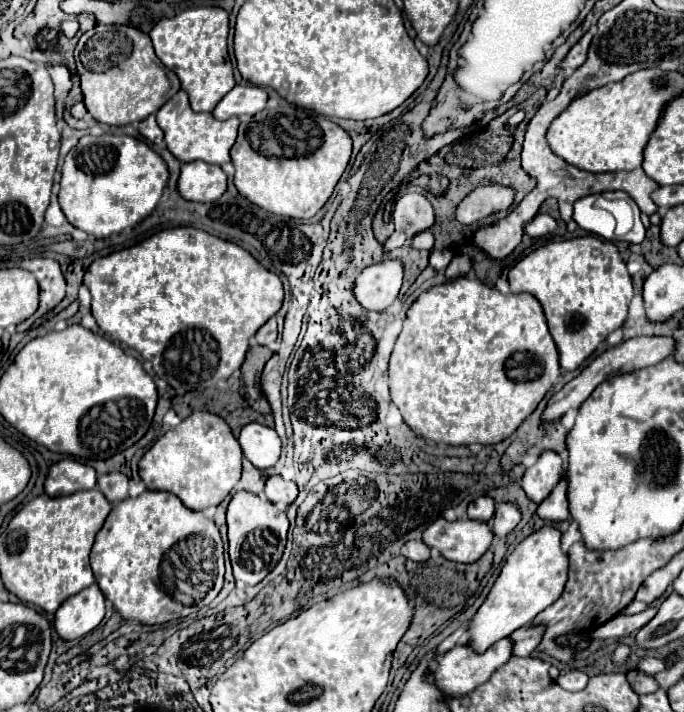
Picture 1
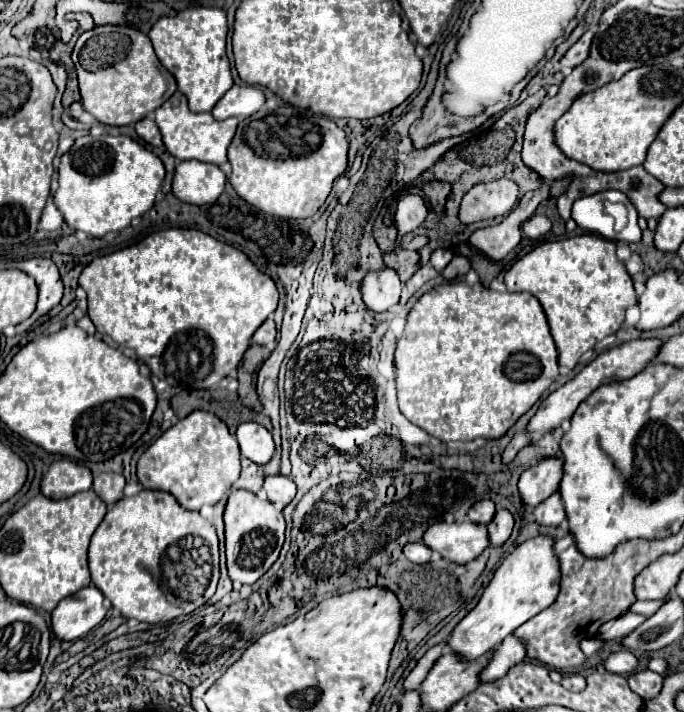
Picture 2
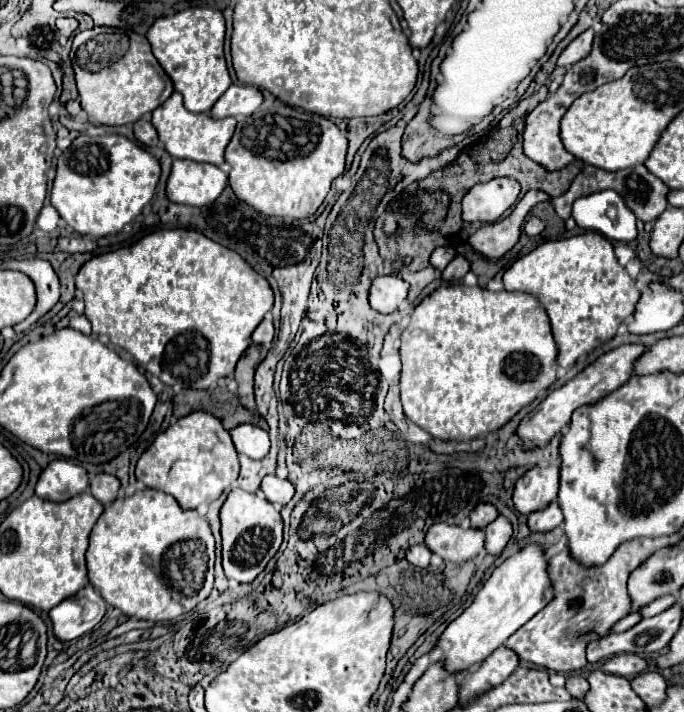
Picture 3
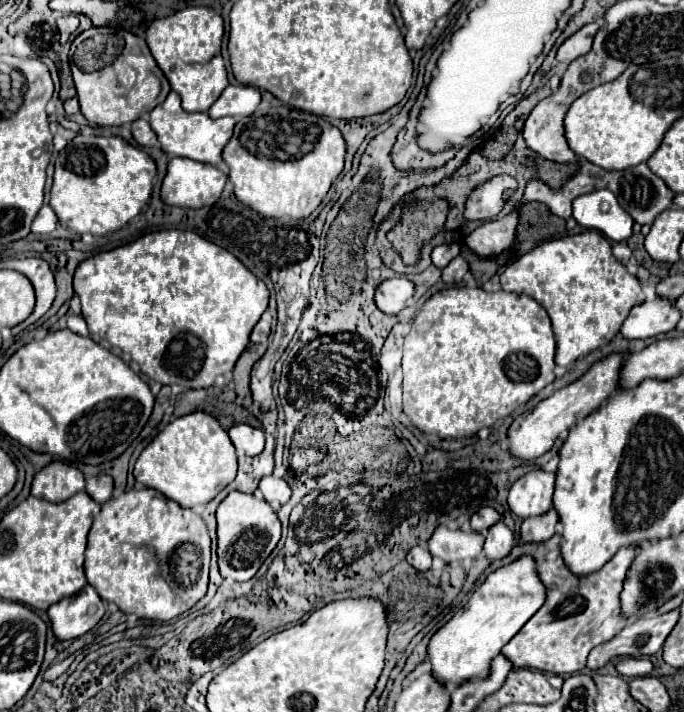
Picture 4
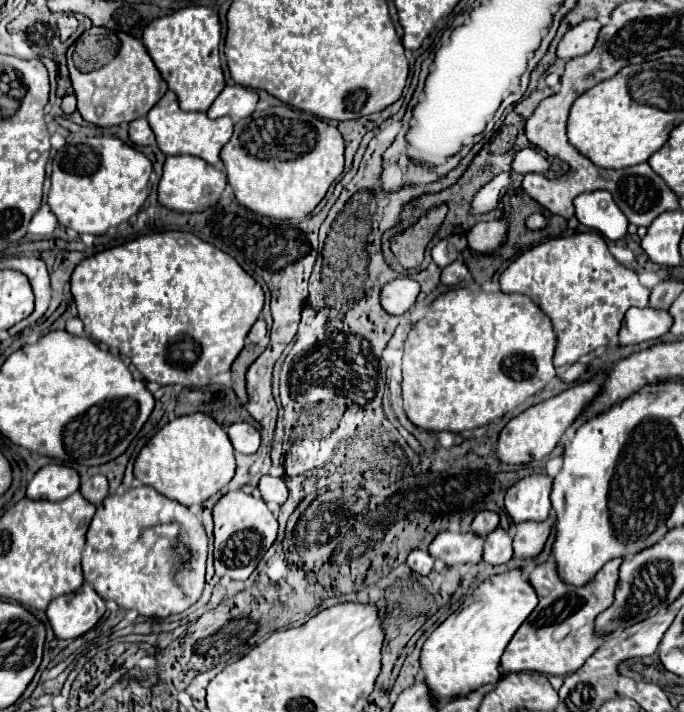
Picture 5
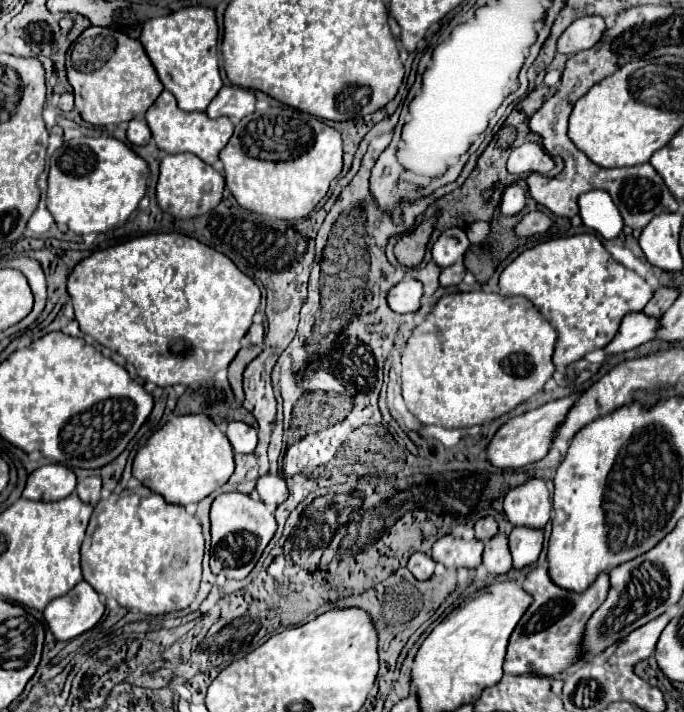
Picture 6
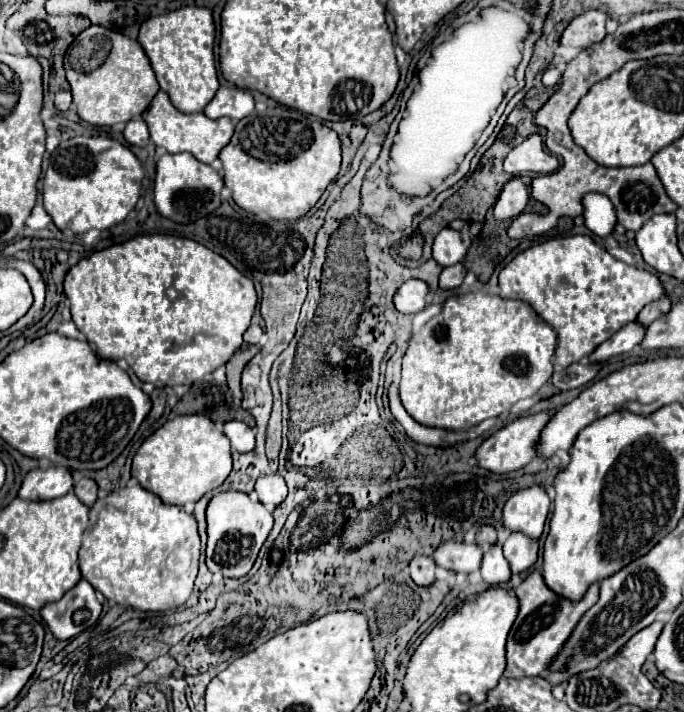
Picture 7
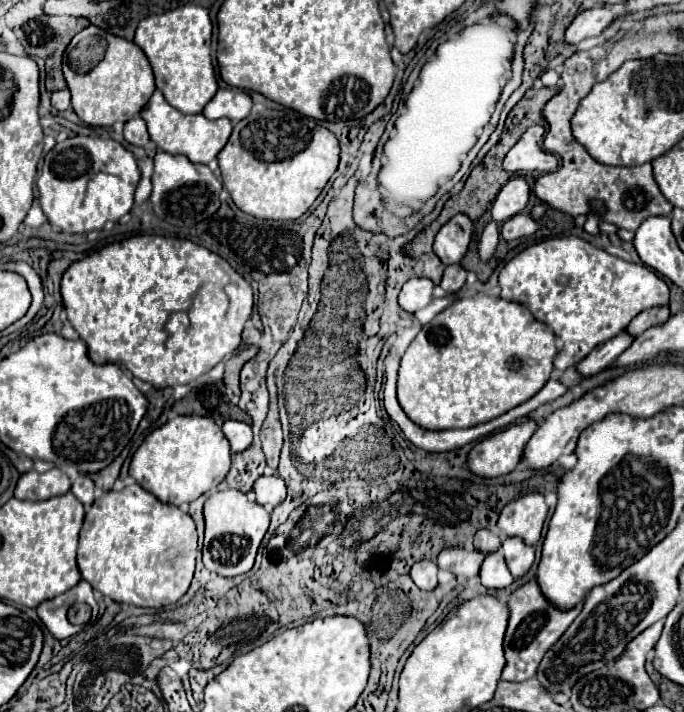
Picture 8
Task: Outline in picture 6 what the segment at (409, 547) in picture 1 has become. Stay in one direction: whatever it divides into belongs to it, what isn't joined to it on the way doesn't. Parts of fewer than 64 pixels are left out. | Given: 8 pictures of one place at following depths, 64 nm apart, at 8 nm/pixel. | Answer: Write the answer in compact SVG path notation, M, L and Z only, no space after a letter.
M416 552L408 560L408 570L418 578L418 580L428 580L434 572L434 560L428 554Z

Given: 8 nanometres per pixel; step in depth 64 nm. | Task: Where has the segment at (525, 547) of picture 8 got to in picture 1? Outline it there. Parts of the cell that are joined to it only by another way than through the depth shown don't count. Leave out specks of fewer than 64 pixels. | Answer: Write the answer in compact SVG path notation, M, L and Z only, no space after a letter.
M562 474L556 488L538 506L536 512L538 512L540 518L554 520L554 522L562 522L562 520L570 518L570 512L568 512L568 478L566 478L566 474Z

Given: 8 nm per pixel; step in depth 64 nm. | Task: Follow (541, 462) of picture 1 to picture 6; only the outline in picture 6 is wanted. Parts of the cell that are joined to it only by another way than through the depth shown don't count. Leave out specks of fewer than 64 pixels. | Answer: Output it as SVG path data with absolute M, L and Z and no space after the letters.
M530 478L528 482L512 488L504 498L504 514L512 526L544 528L550 520L550 512L552 500L542 478Z

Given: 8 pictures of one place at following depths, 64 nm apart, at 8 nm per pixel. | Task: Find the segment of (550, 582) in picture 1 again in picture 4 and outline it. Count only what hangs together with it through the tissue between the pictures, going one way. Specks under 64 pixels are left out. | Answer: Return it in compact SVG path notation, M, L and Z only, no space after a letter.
M520 556L514 562L494 570L482 586L472 594L472 602L468 602L450 622L446 622L428 644L428 662L434 676L446 684L460 684L470 678L482 678L488 674L490 660L502 650L502 646L530 620L530 616L540 610L544 604L544 584L540 584L540 576L536 576L536 560L534 556Z

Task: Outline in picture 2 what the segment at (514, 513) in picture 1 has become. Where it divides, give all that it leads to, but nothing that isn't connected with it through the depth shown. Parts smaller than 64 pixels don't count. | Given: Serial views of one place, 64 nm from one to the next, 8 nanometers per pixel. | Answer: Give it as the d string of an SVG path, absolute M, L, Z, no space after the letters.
M496 510L494 520L488 524L490 544L500 548L510 538L512 528L514 528L514 516L508 510Z

